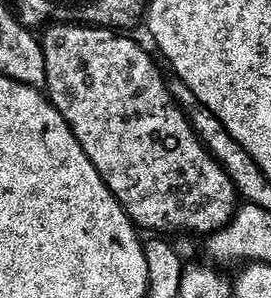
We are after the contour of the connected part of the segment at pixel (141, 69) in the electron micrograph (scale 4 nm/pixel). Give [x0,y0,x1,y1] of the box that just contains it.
[41,21,237,237]

